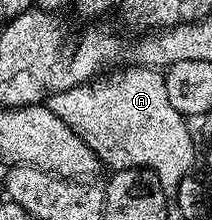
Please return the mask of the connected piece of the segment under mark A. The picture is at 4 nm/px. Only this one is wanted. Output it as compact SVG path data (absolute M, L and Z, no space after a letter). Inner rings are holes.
M131 67L128 73L107 81L104 85L88 83L78 85L64 93L50 98L49 108L76 133L82 137L96 153L104 166L116 169L152 169L168 191L178 190L180 183L192 172L195 165L195 141L191 138L188 118L178 113L171 102L172 90L167 89L167 81L162 72L147 67Z

